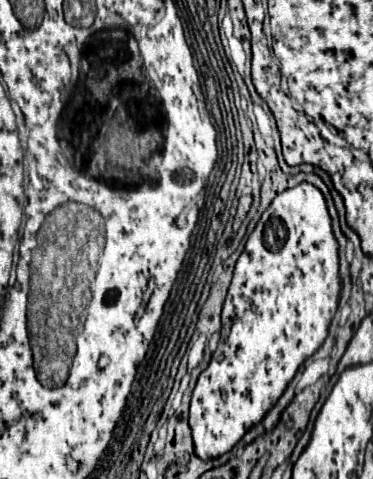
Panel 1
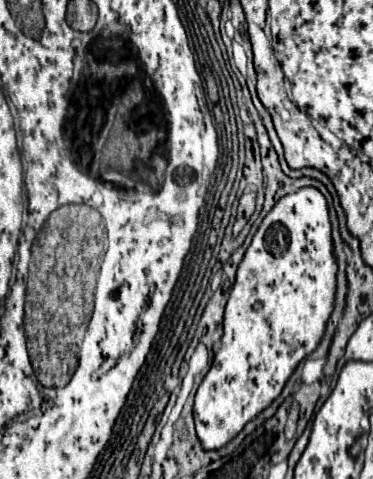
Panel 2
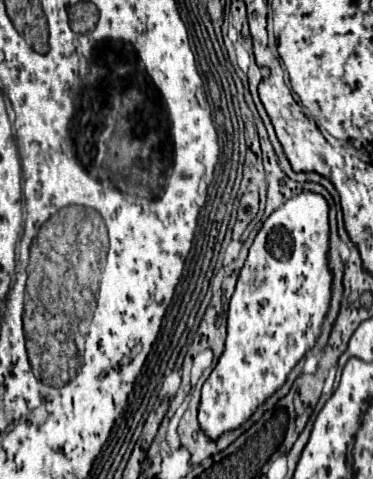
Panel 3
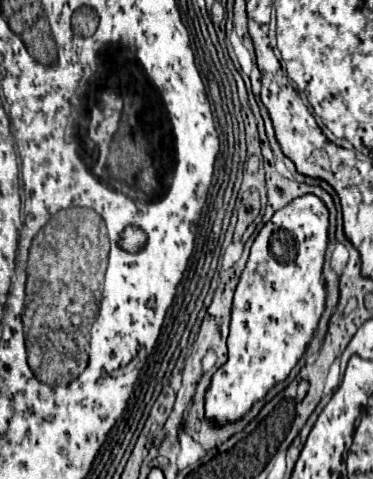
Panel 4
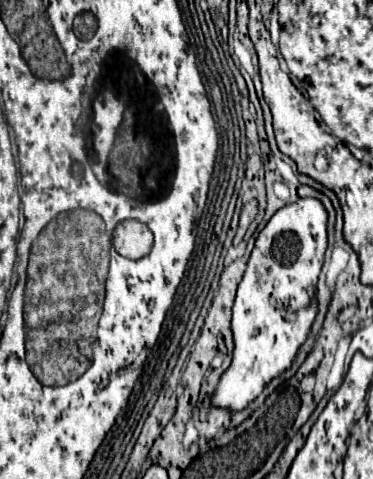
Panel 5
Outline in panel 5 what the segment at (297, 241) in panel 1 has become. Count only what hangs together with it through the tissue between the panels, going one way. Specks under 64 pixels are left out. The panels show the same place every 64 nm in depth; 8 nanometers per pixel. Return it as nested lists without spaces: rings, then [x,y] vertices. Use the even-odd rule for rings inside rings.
[[[300,198],[298,202],[280,208],[258,234],[254,244],[256,248],[250,254],[232,308],[232,334],[234,334],[232,364],[218,380],[218,386],[210,398],[212,406],[224,408],[228,412],[240,412],[262,394],[262,390],[270,380],[278,378],[282,372],[286,372],[292,366],[318,314],[316,284],[326,252],[326,222],[328,222],[328,212],[320,200]]]

